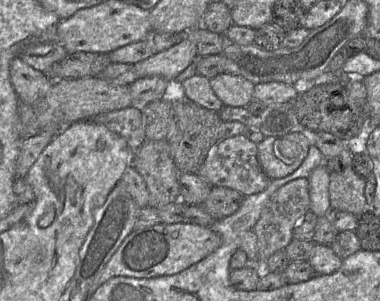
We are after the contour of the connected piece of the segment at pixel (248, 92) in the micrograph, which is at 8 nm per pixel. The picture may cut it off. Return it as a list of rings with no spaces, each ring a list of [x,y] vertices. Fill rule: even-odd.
[[[221,73],[210,79],[210,86],[224,106],[247,107],[254,99],[255,84],[240,75]]]

